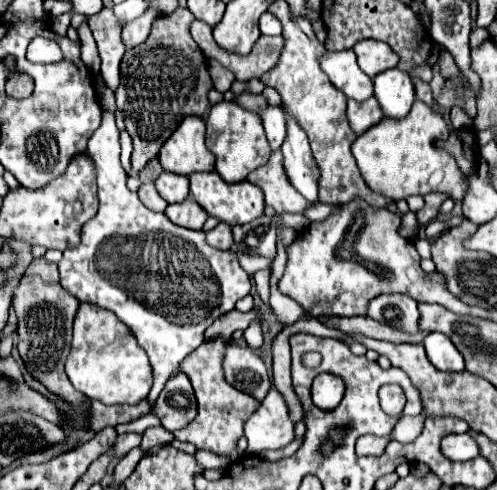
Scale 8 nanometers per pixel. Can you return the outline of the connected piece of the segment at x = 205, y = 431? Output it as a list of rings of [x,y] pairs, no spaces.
[[[214,339],[214,341],[202,343],[176,369],[176,373],[184,371],[184,375],[188,375],[188,379],[190,379],[190,383],[194,387],[198,414],[194,419],[194,423],[190,423],[184,429],[174,431],[173,434],[178,441],[194,443],[198,449],[210,449],[212,453],[226,455],[226,457],[236,461],[238,459],[236,443],[244,435],[246,419],[258,409],[260,401],[254,399],[252,395],[246,395],[246,393],[242,393],[242,391],[238,391],[238,389],[234,389],[232,385],[226,383],[224,371],[222,371],[224,347],[226,347],[226,341],[222,341],[222,339]]]

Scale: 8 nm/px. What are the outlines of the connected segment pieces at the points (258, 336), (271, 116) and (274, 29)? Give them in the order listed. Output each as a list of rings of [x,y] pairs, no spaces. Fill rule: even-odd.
[[[254,321],[254,323],[244,331],[244,339],[246,339],[246,343],[248,343],[250,347],[258,349],[258,347],[262,345],[262,327]]]
[[[266,105],[266,107],[260,109],[258,115],[260,115],[262,123],[264,123],[264,129],[266,129],[266,137],[268,137],[270,147],[274,151],[280,149],[280,145],[286,139],[286,119],[284,119],[284,113],[280,113],[278,107]]]
[[[264,13],[260,17],[260,31],[262,31],[262,35],[282,35],[282,23],[276,15]]]

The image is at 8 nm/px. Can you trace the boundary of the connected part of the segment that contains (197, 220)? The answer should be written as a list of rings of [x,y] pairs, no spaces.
[[[188,197],[182,203],[168,205],[168,209],[164,213],[168,213],[168,219],[172,223],[186,227],[186,229],[202,229],[204,221],[208,219],[208,213],[192,197]]]

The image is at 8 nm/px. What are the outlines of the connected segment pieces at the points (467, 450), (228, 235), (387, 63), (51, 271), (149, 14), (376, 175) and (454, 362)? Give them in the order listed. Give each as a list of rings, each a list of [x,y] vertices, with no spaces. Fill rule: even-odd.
[[[468,433],[462,435],[446,435],[442,439],[442,453],[452,461],[468,461],[480,457],[480,447],[474,437]]]
[[[218,223],[212,231],[206,233],[206,241],[216,249],[230,249],[234,243],[232,227],[228,223]]]
[[[358,41],[354,45],[354,53],[360,69],[370,77],[392,69],[398,63],[398,55],[382,41]]]
[[[34,259],[28,265],[24,277],[34,277],[34,275],[44,279],[44,283],[58,283],[58,267],[52,263],[46,263],[44,259]]]
[[[148,9],[144,15],[140,15],[140,17],[136,17],[134,21],[130,21],[130,23],[124,25],[122,41],[124,41],[126,49],[144,43],[144,39],[146,39],[148,33],[150,33],[150,27],[152,27],[152,23],[154,23],[154,19],[156,19],[158,15],[160,15],[158,9]]]
[[[414,101],[410,113],[402,119],[384,117],[376,127],[370,127],[352,143],[352,155],[368,185],[378,193],[398,201],[410,195],[426,195],[446,191],[452,199],[464,199],[468,185],[456,163],[436,147],[436,139],[446,139],[450,133],[444,117],[422,101]]]
[[[430,333],[424,339],[424,347],[428,359],[440,371],[464,371],[464,357],[454,347],[454,343],[448,337],[444,337],[444,333]]]

